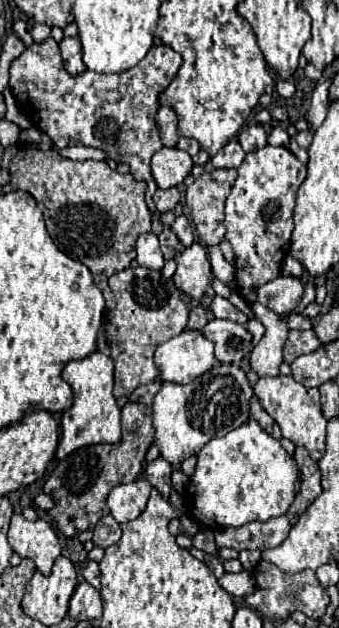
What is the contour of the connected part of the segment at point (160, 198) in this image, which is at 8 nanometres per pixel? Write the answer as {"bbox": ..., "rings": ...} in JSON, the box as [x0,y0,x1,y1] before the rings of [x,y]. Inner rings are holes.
{"bbox":[153,187,179,213],"rings":[[[171,187],[171,189],[167,189],[167,191],[157,189],[155,195],[153,195],[153,203],[155,203],[155,207],[157,207],[159,213],[173,211],[175,205],[179,203],[179,191],[177,191],[177,187]]]}

